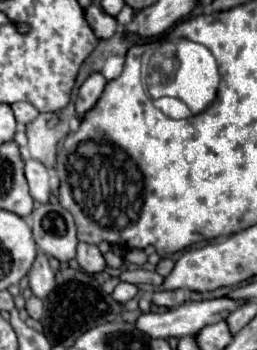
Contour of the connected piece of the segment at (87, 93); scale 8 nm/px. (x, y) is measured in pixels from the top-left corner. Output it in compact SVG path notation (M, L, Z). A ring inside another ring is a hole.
M92 74L78 90L78 98L76 98L76 114L78 114L78 120L84 118L84 114L88 110L92 110L102 94L106 86L106 80L102 74Z

